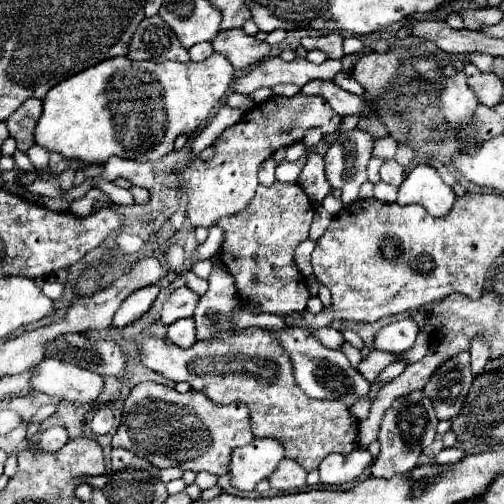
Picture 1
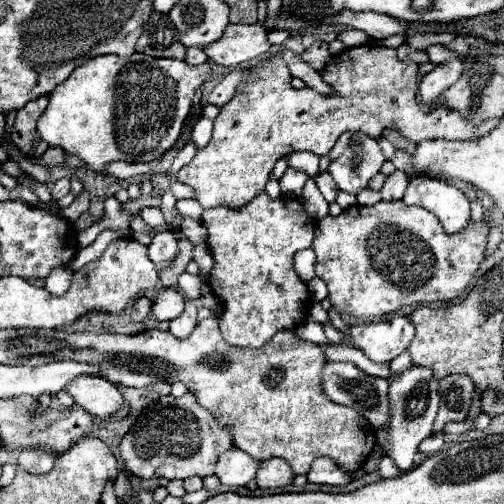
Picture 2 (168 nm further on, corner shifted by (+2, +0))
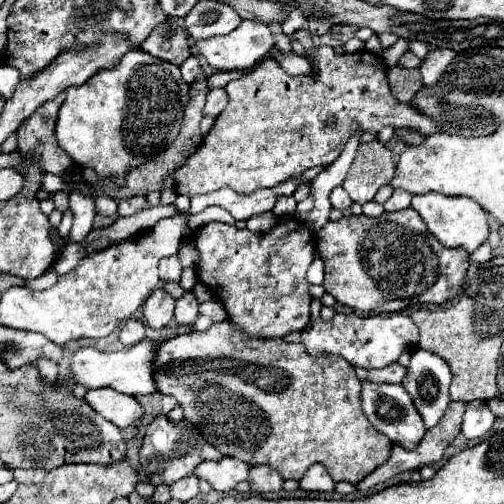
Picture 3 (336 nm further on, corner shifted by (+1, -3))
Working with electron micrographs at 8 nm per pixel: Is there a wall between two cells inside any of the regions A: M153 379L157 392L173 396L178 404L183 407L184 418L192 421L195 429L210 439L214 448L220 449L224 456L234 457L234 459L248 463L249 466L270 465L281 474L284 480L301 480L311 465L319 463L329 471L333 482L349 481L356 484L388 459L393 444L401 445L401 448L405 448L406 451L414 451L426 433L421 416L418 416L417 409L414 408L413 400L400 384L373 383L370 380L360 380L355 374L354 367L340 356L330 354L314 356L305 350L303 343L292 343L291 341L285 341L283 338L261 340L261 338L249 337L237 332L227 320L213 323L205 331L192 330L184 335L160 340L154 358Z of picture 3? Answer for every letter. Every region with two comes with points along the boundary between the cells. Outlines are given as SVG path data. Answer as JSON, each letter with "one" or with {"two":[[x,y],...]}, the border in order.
{"A":{"two":[[360,380],[359,402],[362,412],[368,422],[393,443]]}}

